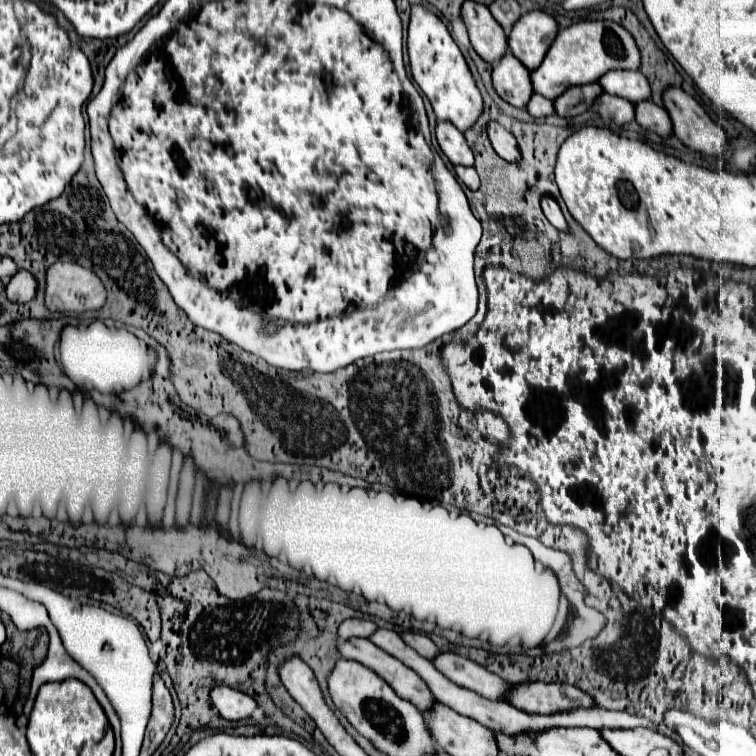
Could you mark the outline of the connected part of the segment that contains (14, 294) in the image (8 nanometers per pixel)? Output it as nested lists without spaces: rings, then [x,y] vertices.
[[[17,270],[17,272],[9,278],[9,282],[5,284],[7,300],[19,302],[19,304],[25,304],[25,302],[33,300],[35,290],[37,290],[37,282],[35,282],[35,278],[31,276],[31,272],[27,272],[27,270]]]

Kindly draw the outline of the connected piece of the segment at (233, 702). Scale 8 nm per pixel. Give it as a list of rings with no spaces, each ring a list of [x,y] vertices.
[[[215,686],[209,692],[211,704],[217,708],[219,716],[225,720],[243,720],[249,718],[251,712],[257,708],[255,698],[249,694],[243,694],[239,690],[233,690],[229,686]]]

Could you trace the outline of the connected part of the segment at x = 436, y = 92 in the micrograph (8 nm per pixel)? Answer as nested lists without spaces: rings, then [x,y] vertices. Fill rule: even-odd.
[[[421,4],[411,6],[411,22],[409,22],[409,38],[407,38],[407,52],[409,52],[409,66],[413,80],[421,88],[421,92],[429,98],[437,120],[453,122],[461,132],[471,128],[477,116],[483,110],[481,94],[475,86],[475,80],[469,72],[469,66],[451,38],[443,20],[427,10]]]

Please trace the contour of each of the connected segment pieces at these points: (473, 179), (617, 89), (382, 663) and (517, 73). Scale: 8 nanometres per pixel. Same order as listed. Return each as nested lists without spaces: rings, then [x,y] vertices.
[[[455,166],[455,172],[459,176],[459,180],[469,188],[469,190],[477,190],[479,188],[479,176],[475,168],[467,168],[467,166]]]
[[[609,70],[597,82],[607,94],[615,94],[631,102],[649,100],[651,96],[649,82],[639,70]]]
[[[367,638],[341,640],[337,644],[337,652],[341,658],[349,658],[349,660],[361,662],[367,668],[371,668],[403,700],[409,700],[411,704],[415,704],[415,708],[419,708],[419,712],[429,710],[431,704],[435,702],[435,698],[431,696],[425,682],[413,670],[409,670],[405,664],[401,666],[401,662],[397,658],[383,652],[381,648],[371,644]]]
[[[509,50],[493,66],[491,80],[493,80],[495,92],[507,104],[511,104],[515,108],[525,108],[525,104],[529,102],[529,96],[533,94],[529,70],[525,70],[525,66],[521,66],[521,62]]]

